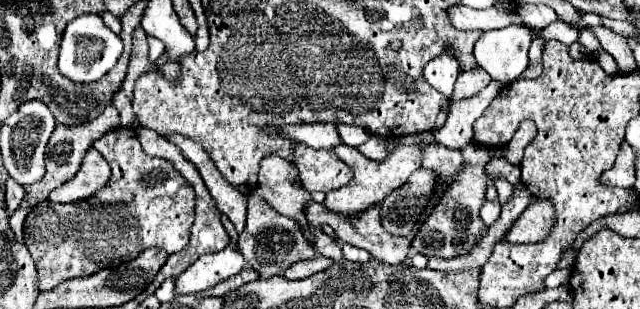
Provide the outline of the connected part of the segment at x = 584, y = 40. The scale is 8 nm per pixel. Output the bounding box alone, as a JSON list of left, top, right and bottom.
[579,29,599,53]

